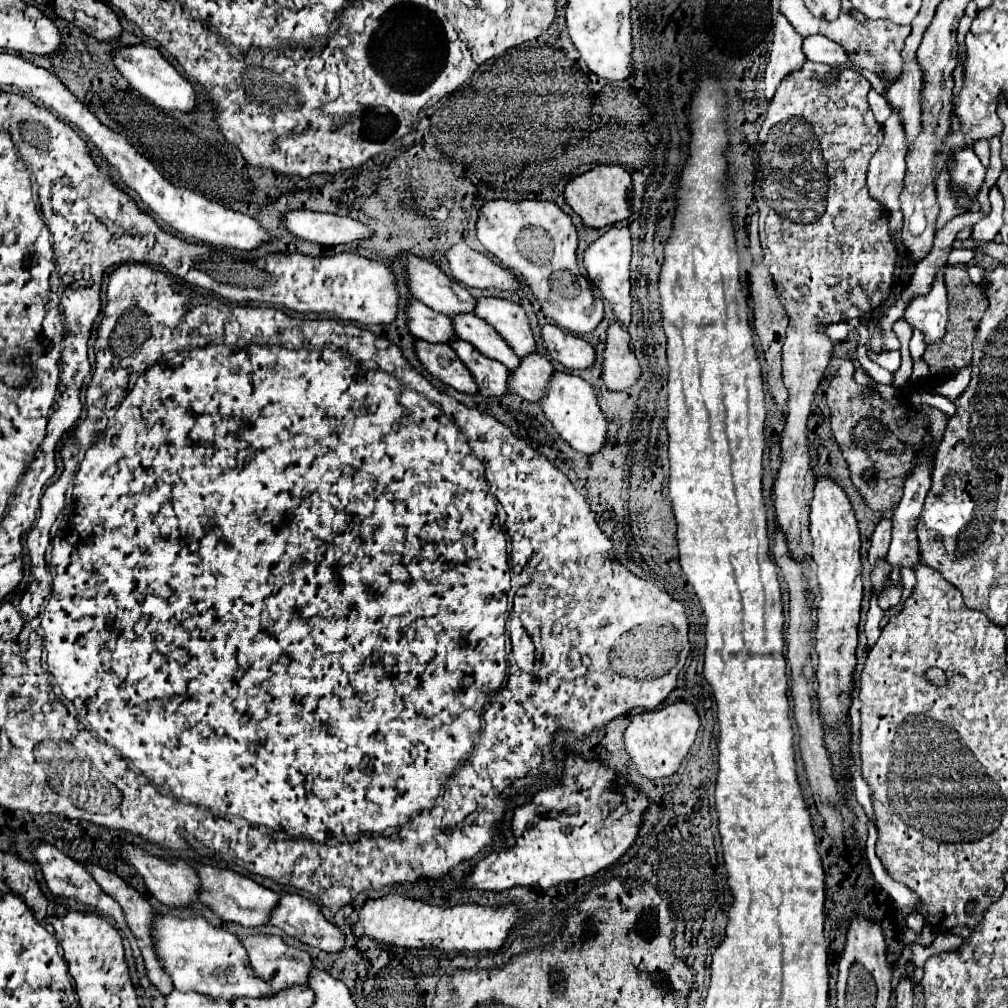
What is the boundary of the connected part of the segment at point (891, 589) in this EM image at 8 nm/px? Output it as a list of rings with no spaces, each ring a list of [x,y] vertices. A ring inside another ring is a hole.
[[[890,577],[887,579],[886,589],[880,593],[880,595],[875,596],[876,600],[880,607],[884,608],[884,610],[889,609],[897,605],[901,599],[903,592],[903,587],[895,584]]]

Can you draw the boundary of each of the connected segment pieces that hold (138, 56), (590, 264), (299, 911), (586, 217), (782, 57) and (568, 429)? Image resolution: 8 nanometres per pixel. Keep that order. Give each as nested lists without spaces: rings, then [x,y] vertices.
[[[134,45],[134,47],[124,47],[114,51],[114,65],[116,69],[130,81],[130,85],[146,95],[156,107],[166,109],[166,111],[180,111],[180,113],[192,113],[196,105],[196,91],[192,83],[182,77],[154,47],[146,45]]]
[[[612,227],[598,241],[594,241],[584,253],[584,265],[588,269],[588,279],[602,291],[614,309],[622,327],[630,325],[630,257],[632,257],[632,237],[628,227]]]
[[[282,895],[272,913],[272,925],[300,943],[318,947],[326,953],[340,953],[344,949],[344,933],[328,923],[318,905],[306,897]]]
[[[598,165],[588,173],[582,173],[574,177],[566,185],[566,203],[582,217],[582,221],[588,227],[602,229],[620,221],[626,221],[632,215],[632,205],[630,205],[630,191],[632,191],[632,179],[630,173],[620,167],[620,165]]]
[[[778,15],[776,19],[776,31],[774,31],[774,43],[770,49],[770,63],[766,69],[766,99],[770,101],[784,77],[800,69],[804,65],[806,55],[802,51],[802,37],[794,31],[794,27],[784,19],[784,15]]]
[[[556,371],[550,379],[548,395],[542,401],[542,409],[544,409],[544,415],[550,419],[550,423],[554,425],[554,429],[560,433],[560,437],[564,441],[570,443],[572,449],[576,449],[584,455],[596,455],[604,449],[604,445],[608,441],[606,439],[606,431],[608,431],[606,417],[598,407],[592,385],[586,383],[584,379],[570,375],[570,373]]]

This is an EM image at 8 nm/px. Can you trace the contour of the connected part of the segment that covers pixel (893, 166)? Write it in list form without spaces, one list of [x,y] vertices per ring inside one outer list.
[[[892,113],[884,129],[884,141],[880,149],[872,155],[872,161],[868,165],[868,191],[872,197],[876,197],[888,211],[900,209],[900,189],[904,179],[904,131],[900,129],[900,117]]]

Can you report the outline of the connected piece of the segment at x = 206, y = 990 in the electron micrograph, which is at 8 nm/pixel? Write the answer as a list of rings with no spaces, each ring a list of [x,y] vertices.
[[[156,915],[156,953],[178,991],[196,991],[214,1001],[236,1001],[240,997],[272,997],[276,991],[260,979],[240,939],[222,927],[212,927],[204,917]]]

